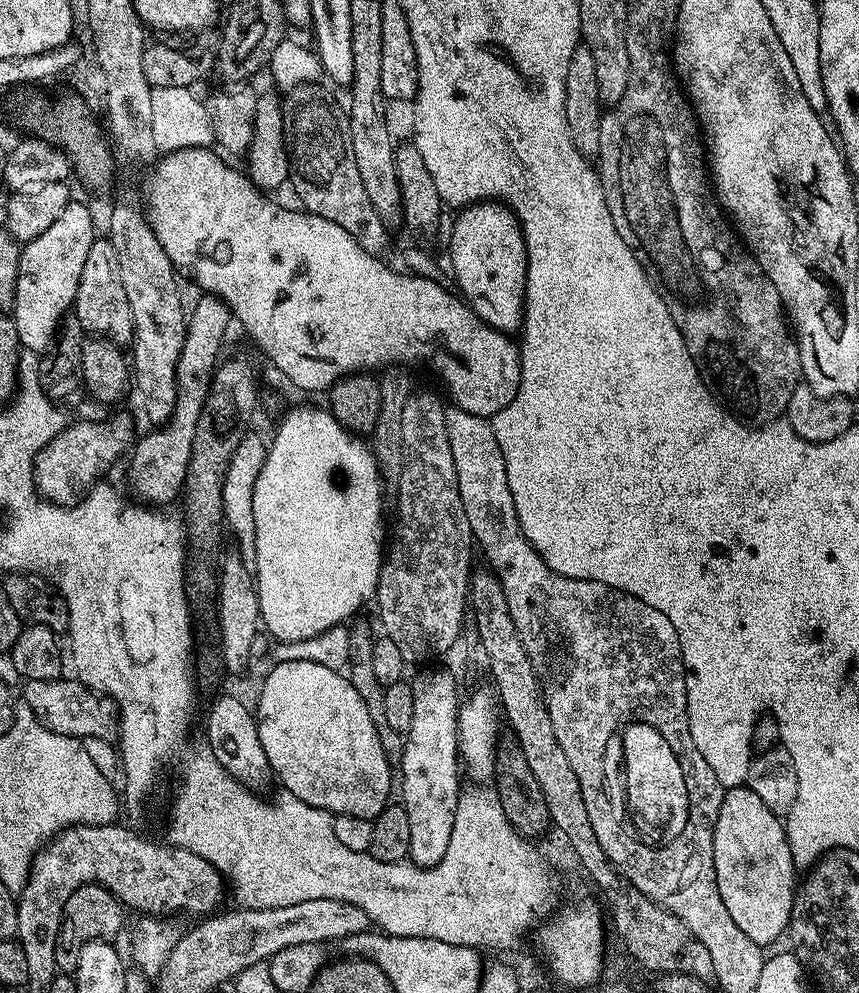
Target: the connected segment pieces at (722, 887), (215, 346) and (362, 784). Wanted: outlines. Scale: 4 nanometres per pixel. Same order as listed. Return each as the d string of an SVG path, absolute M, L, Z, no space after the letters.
M746 786L729 788L722 798L722 810L718 810L718 826L714 834L714 866L716 867L716 881L718 890L722 894L722 902L731 910L734 922L738 930L750 938L750 942L761 946L769 946L781 935L785 935L789 913L764 912L767 908L780 908L791 906L796 901L798 891L798 869L794 858L790 854L790 842L786 831L786 824L783 819L774 818L770 806L762 802Z
M203 295L195 306L193 312L189 313L182 354L179 356L178 366L176 367L176 402L175 410L163 430L152 430L146 436L142 435L133 445L128 461L128 486L131 492L137 497L134 497L139 503L164 508L168 503L176 501L183 493L184 482L188 477L189 458L192 457L194 433L197 429L198 418L201 417L202 406L205 398L208 397L209 386L212 382L212 375L215 372L216 366L220 361L220 348L231 321L231 313L228 311L228 305L224 301L217 299L214 296Z
M282 660L273 663L273 665L273 668L268 672L268 677L264 680L264 685L260 688L260 701L254 704L258 738L262 738L262 750L266 750L266 758L268 765L272 768L272 776L284 783L281 784L283 791L294 794L294 798L298 798L310 806L324 808L336 816L354 815L356 818L364 818L368 821L375 820L378 814L382 814L389 807L388 795L394 792L394 768L382 750L378 730L374 726L374 721L370 719L370 710L366 710L366 702L362 702L358 690L354 690L351 679L343 671L327 666L318 666L318 662L310 662L309 660Z

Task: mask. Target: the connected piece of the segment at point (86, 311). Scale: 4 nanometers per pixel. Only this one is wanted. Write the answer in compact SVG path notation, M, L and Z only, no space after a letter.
M98 238L90 246L90 254L86 256L86 266L82 268L82 278L78 284L74 314L78 322L82 322L85 333L109 340L111 344L131 345L134 314L130 314L130 301L122 286L118 250L114 250L112 241L107 238Z

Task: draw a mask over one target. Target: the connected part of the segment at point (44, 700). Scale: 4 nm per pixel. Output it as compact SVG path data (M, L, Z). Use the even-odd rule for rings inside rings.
M75 678L58 680L24 680L23 703L54 734L66 734L77 738L94 738L115 741L120 734L120 709L111 696L106 696L81 684Z

